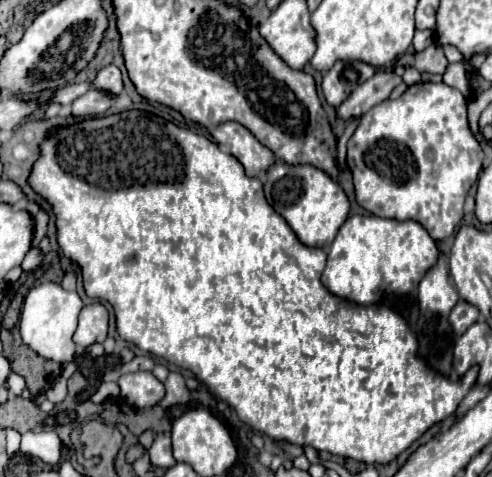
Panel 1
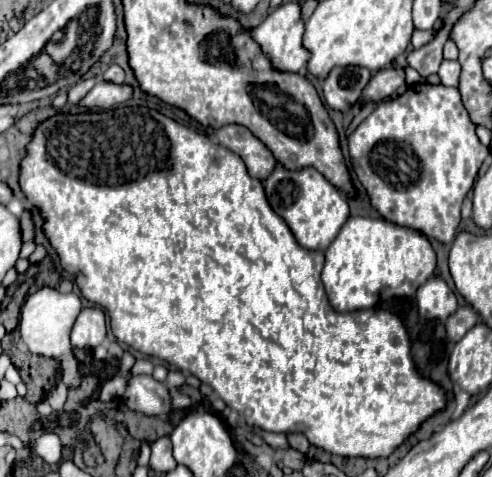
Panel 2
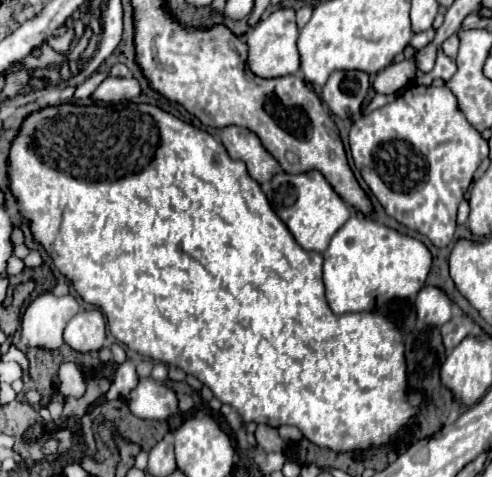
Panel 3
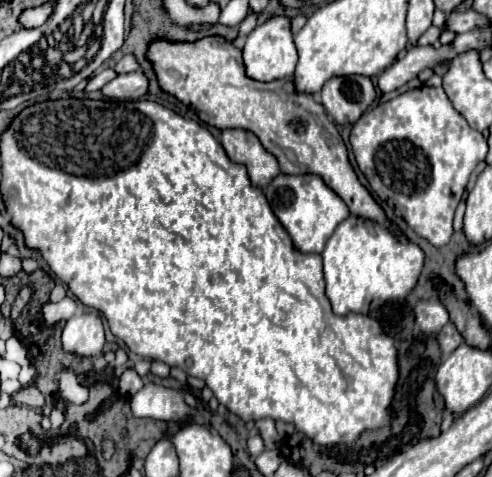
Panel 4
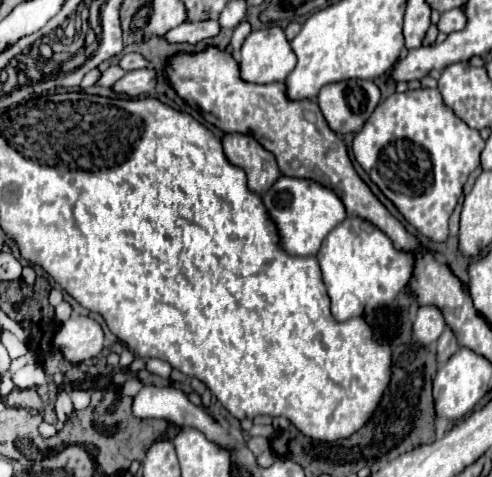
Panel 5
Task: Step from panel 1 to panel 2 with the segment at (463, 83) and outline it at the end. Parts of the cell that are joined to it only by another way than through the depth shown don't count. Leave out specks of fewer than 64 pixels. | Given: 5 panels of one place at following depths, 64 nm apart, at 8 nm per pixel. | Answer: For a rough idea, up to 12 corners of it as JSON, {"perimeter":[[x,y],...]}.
{"perimeter":[[444,60],[438,76],[444,86],[458,88],[460,62]]}

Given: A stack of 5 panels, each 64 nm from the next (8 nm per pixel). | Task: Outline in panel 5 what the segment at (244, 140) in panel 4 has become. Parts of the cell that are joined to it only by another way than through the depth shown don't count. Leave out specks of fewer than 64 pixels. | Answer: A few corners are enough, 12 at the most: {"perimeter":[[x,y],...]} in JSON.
{"perimeter":[[224,134],[224,154],[266,192],[280,176],[276,158],[250,134]]}

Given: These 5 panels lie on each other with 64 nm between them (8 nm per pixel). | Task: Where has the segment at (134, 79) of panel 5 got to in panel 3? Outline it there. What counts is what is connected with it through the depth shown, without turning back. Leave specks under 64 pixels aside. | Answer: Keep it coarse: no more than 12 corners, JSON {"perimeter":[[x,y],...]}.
{"perimeter":[[108,76],[90,96],[94,102],[118,104],[140,94],[134,78]]}

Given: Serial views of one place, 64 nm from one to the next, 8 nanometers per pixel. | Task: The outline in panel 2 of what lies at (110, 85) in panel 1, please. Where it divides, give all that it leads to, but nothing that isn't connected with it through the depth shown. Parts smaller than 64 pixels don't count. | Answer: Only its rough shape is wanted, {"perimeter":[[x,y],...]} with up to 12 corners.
{"perimeter":[[118,64],[102,74],[102,80],[122,84],[124,70]]}

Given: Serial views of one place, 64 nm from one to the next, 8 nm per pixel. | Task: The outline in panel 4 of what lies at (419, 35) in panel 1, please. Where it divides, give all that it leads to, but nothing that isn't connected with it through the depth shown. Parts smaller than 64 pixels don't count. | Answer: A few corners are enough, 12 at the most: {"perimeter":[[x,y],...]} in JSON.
{"perimeter":[[430,26],[418,40],[416,46],[436,44],[440,30]]}

